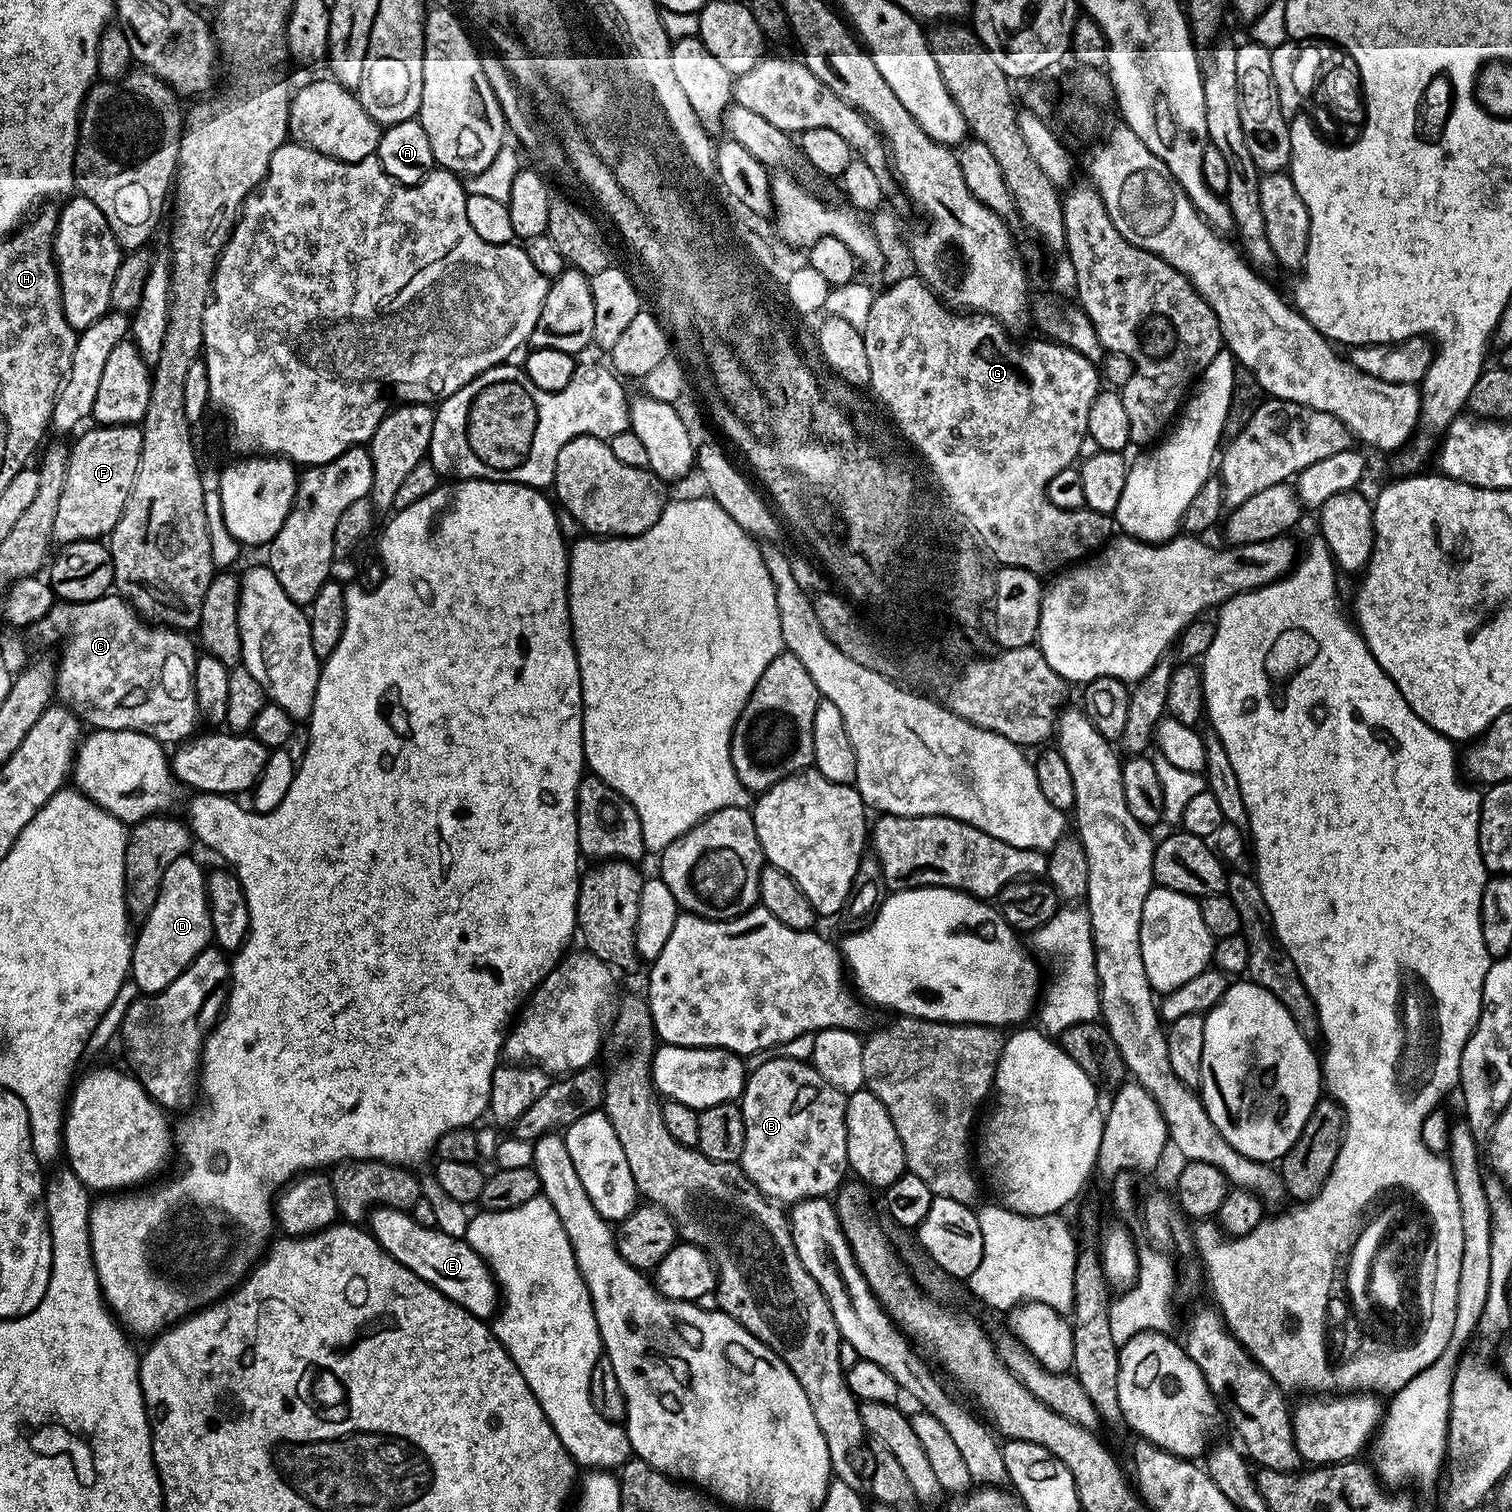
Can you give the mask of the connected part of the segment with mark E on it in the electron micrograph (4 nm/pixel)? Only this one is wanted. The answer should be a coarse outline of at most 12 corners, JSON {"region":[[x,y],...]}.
{"region":[[407,1211],[371,1213],[374,1239],[470,1314],[498,1308],[498,1285],[468,1241]]}

